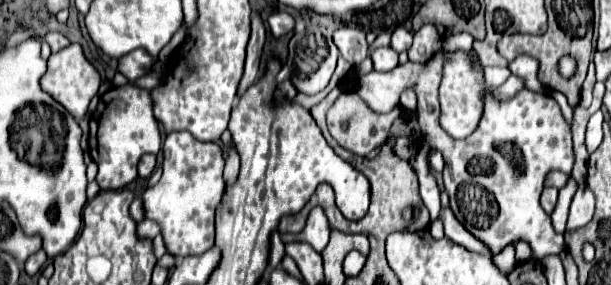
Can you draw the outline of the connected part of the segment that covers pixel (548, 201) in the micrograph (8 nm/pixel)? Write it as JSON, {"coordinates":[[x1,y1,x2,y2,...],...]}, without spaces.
{"coordinates":[[544,188,542,198,540,198,540,204,542,204,542,208,544,208,546,214,552,214,554,212,556,202,558,202,558,188]]}

